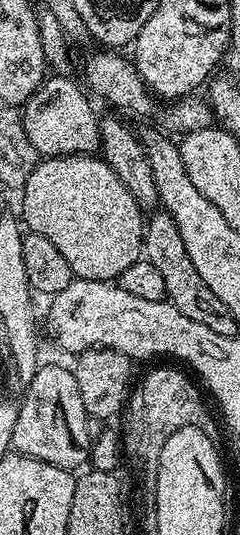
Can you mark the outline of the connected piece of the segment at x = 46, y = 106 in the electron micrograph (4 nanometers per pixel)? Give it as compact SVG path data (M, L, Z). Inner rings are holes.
M46 76L23 106L21 122L25 134L42 158L70 157L76 153L93 155L100 150L99 113L89 102L90 94L75 82L73 77Z

